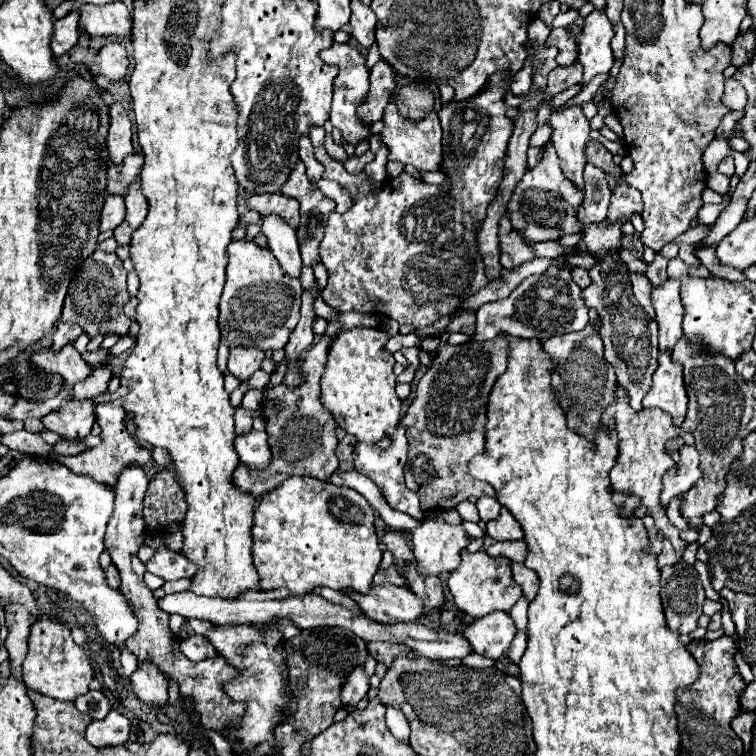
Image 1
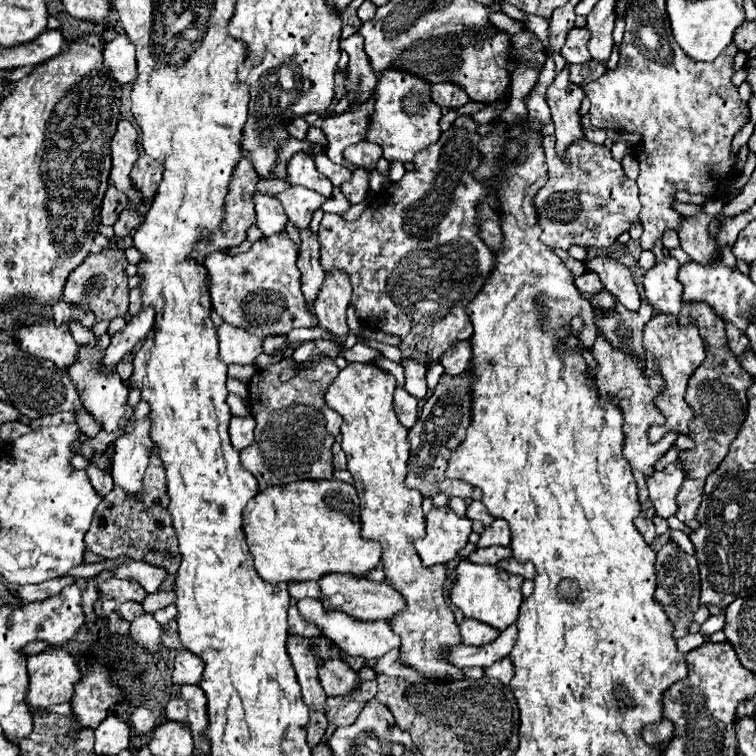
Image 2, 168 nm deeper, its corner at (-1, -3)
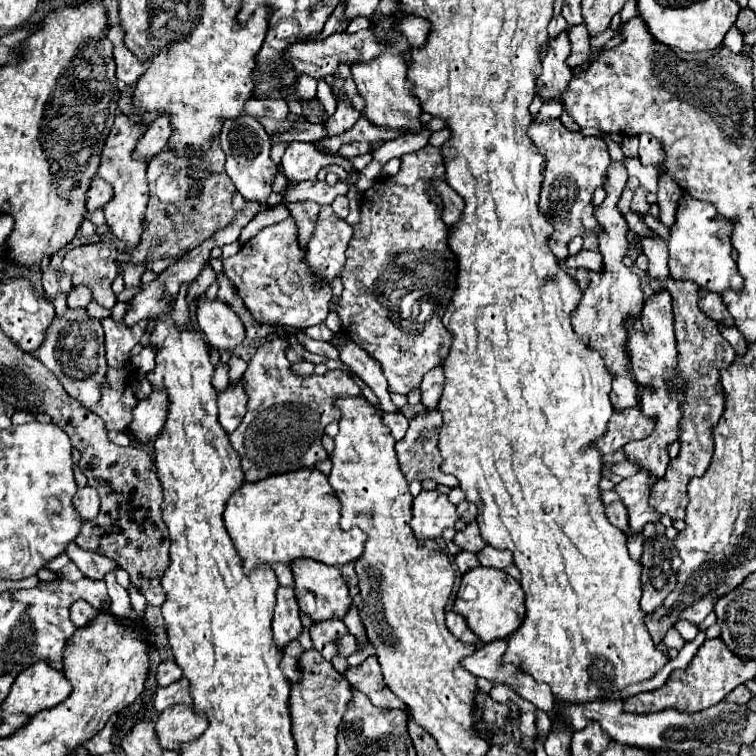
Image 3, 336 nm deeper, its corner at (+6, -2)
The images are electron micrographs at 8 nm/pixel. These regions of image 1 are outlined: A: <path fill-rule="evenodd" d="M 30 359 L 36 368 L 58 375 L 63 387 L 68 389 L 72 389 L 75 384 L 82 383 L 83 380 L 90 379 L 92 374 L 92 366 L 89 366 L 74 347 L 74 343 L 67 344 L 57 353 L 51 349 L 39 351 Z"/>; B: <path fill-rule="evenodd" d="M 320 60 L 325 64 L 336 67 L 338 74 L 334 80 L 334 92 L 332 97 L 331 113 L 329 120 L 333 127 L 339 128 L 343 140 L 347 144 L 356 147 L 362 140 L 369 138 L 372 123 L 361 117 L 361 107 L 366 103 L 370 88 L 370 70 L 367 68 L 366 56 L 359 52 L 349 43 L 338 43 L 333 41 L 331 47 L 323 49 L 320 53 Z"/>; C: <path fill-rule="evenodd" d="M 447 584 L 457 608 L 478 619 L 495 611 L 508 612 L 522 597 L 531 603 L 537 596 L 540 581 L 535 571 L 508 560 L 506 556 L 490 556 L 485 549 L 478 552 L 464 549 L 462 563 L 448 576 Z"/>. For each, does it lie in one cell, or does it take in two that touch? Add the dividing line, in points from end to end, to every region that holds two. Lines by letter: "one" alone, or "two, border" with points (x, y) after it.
A: one
B: one
C: two, border (512, 562), (510, 564), (511, 578), (520, 588), (522, 596)

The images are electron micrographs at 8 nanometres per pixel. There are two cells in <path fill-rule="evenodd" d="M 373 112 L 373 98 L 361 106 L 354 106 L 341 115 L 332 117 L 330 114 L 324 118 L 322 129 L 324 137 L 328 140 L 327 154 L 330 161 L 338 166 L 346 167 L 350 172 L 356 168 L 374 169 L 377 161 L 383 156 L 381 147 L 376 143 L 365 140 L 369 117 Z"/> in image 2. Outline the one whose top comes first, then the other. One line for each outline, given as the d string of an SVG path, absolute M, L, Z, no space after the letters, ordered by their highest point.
M373 98L361 106L354 106L341 115L332 117L330 114L324 118L322 129L324 137L328 140L327 154L330 161L338 166L346 167L350 172L356 166L343 158L344 150L348 146L365 140L369 117L373 112Z
M363 140L355 145L348 146L344 150L343 158L353 163L356 168L363 169L374 169L376 167L377 161L383 156L381 147L376 143L371 143L371 141Z

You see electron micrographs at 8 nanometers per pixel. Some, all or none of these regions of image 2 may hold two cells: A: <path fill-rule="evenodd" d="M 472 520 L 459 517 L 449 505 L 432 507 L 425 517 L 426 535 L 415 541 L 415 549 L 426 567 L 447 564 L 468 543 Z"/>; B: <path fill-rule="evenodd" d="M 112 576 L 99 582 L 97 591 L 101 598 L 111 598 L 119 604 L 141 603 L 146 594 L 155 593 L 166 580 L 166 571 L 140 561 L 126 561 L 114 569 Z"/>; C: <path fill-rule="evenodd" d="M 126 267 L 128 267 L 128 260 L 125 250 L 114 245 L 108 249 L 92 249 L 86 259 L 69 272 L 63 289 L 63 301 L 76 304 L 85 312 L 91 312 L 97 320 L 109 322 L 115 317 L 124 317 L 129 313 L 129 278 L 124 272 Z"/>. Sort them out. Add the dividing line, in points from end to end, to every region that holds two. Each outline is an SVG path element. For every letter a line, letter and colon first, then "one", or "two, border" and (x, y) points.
A: one
B: two, border (112, 576), (136, 581), (147, 593)
C: one

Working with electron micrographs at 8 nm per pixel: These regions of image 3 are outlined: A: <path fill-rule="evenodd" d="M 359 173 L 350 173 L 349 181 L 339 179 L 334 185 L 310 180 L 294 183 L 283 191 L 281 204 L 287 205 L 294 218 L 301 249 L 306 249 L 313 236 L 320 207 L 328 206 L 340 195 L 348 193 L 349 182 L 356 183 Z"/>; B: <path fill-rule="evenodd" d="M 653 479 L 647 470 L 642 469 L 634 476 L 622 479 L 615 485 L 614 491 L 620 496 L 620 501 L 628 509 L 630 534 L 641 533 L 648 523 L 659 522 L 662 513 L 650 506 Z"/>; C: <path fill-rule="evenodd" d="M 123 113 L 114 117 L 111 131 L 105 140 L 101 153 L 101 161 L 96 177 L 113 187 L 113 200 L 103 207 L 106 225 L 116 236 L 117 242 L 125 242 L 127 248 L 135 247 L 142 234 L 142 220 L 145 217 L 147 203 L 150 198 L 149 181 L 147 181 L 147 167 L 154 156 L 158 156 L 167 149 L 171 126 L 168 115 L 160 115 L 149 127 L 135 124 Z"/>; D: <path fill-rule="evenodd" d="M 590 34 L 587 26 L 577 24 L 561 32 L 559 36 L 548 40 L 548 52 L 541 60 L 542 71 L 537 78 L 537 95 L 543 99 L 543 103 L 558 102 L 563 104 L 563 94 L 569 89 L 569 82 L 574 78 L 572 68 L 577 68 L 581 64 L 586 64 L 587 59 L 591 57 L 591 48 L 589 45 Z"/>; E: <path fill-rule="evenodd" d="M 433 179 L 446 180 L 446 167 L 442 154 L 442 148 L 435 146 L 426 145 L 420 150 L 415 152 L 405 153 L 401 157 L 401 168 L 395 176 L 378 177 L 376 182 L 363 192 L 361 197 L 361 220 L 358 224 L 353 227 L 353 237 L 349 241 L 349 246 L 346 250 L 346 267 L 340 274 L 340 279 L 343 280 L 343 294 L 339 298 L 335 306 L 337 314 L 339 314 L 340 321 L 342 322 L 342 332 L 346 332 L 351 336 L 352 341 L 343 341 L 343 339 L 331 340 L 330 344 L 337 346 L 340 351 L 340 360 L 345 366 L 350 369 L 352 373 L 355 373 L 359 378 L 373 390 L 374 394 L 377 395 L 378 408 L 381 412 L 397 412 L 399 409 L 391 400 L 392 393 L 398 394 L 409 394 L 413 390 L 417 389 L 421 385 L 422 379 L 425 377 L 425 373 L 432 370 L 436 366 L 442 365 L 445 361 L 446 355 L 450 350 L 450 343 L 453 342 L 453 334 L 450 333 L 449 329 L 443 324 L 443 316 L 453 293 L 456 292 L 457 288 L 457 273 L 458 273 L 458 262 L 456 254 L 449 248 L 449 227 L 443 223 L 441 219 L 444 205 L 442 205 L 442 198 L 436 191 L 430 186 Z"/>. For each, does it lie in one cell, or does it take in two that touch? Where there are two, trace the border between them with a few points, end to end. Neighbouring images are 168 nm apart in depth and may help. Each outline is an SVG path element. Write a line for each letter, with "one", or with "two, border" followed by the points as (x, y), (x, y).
A: two, border (286, 204), (289, 202), (312, 200), (320, 206)
B: one
C: two, border (146, 127), (131, 154), (135, 158), (141, 158), (148, 164)
D: two, border (566, 31), (569, 42), (569, 55), (565, 62), (571, 68)
E: two, border (352, 341), (362, 347), (381, 364), (382, 373), (391, 393)

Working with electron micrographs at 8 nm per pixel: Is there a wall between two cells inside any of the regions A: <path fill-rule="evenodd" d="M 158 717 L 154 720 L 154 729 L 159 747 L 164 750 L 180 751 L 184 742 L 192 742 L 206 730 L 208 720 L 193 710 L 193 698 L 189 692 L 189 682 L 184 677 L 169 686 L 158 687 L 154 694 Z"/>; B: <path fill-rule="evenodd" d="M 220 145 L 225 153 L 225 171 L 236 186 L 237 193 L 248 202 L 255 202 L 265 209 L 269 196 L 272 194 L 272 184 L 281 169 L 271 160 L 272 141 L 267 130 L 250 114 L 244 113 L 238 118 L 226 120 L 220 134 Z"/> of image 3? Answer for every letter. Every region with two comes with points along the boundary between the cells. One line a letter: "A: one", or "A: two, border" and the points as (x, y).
A: two, border (191, 706), (178, 703), (170, 705), (158, 713)
B: one

